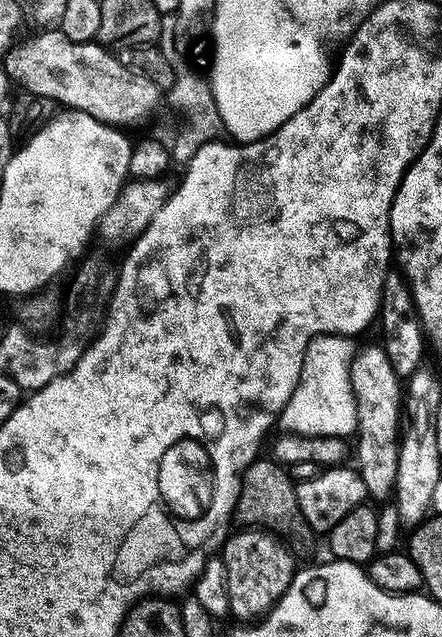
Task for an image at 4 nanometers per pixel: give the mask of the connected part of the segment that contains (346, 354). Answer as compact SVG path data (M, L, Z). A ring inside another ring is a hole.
M353 339L348 344L316 344L306 346L302 374L290 402L280 411L279 427L293 436L342 436L351 437L357 431L356 398L351 386L352 360L358 353Z

